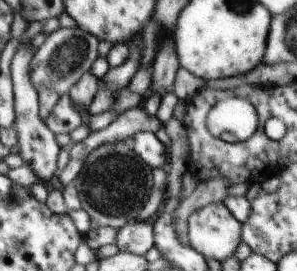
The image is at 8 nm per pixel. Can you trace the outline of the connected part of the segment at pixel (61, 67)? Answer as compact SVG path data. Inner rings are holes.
M58 28L54 33L47 35L44 43L36 50L30 61L30 83L39 90L44 87L56 92L59 97L69 93L70 89L80 81L82 75L86 75L92 67L92 63L99 56L99 39L91 33L74 28Z

